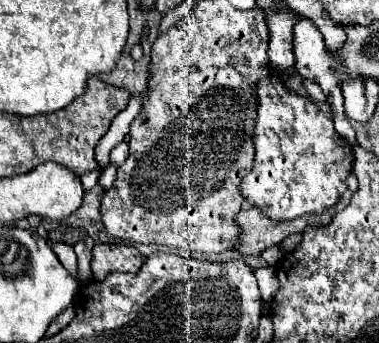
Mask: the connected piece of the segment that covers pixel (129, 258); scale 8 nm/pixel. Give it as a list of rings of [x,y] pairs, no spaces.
[[[94,245],[92,249],[92,273],[96,281],[102,281],[110,271],[136,273],[142,263],[140,251],[130,245]]]

